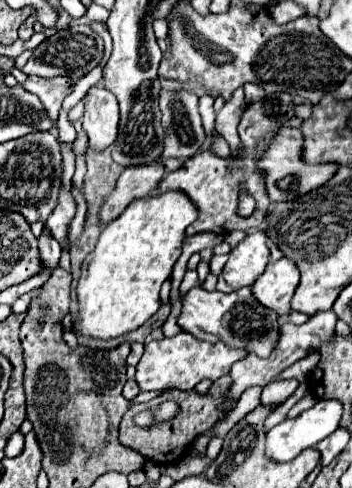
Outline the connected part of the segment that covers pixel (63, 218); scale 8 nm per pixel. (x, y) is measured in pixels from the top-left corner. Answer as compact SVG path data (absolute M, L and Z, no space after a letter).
M60 189L60 203L58 207L52 211L52 215L48 217L48 227L52 231L52 235L62 243L66 237L66 225L72 221L76 213L76 203L72 193L66 193L64 189Z

